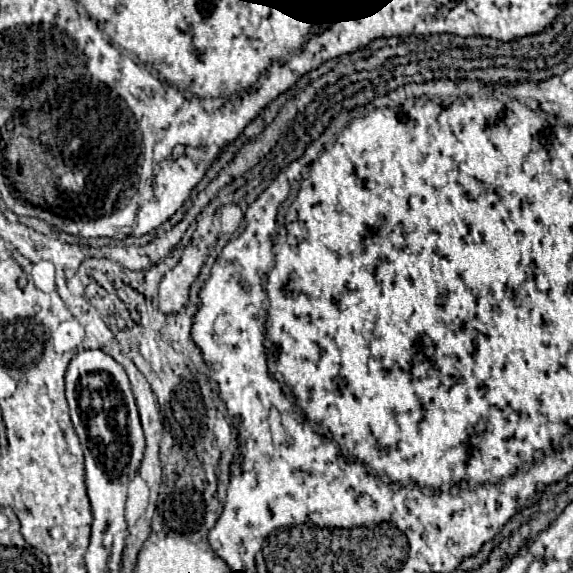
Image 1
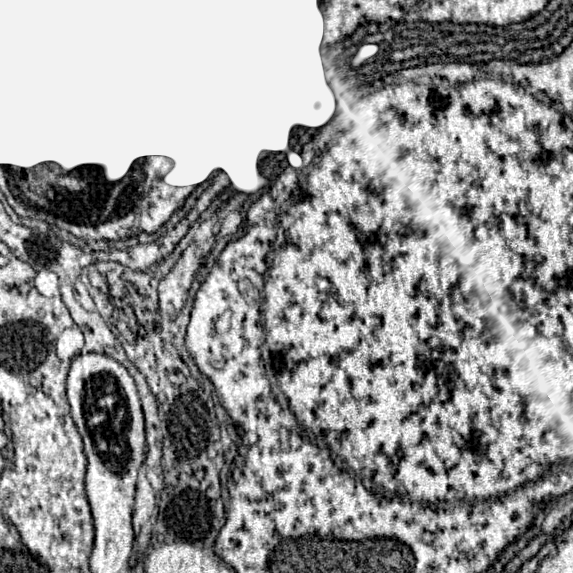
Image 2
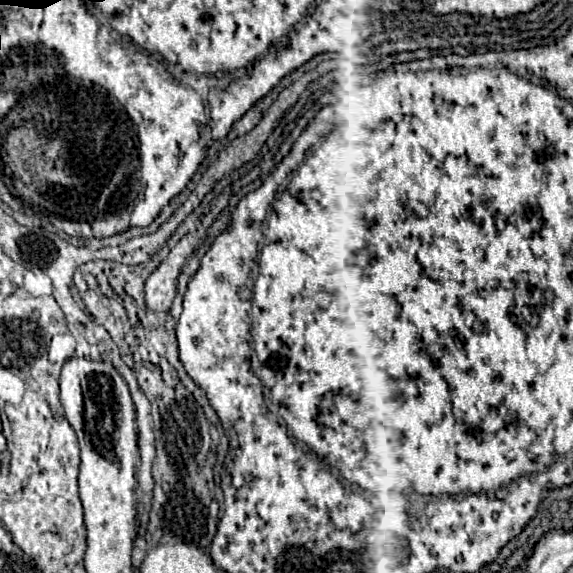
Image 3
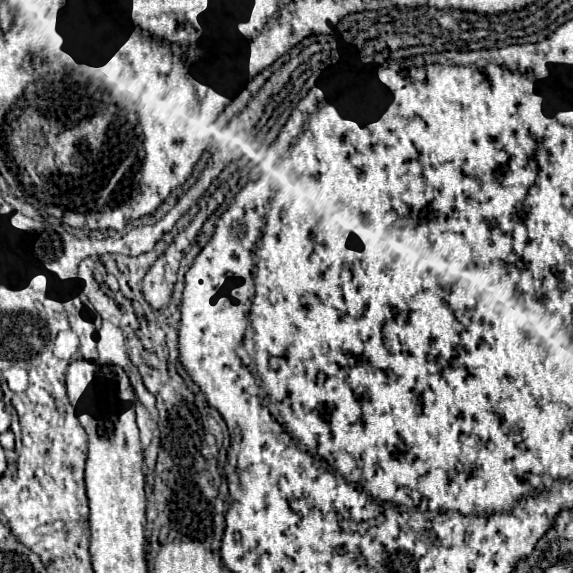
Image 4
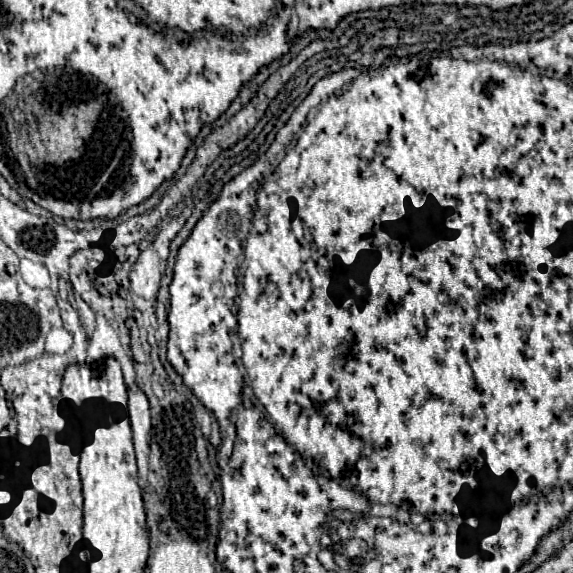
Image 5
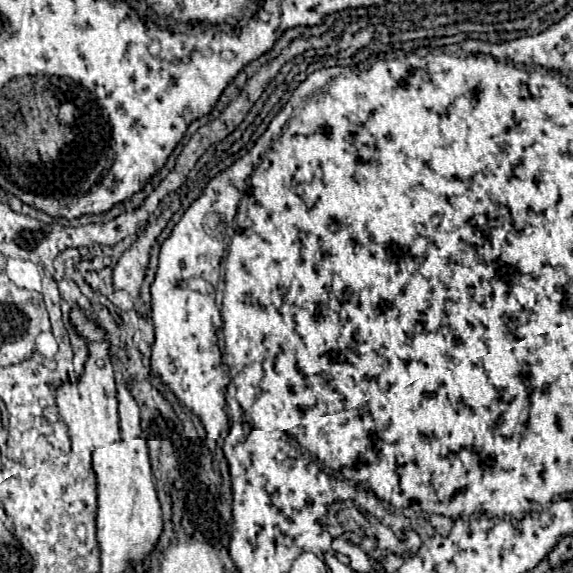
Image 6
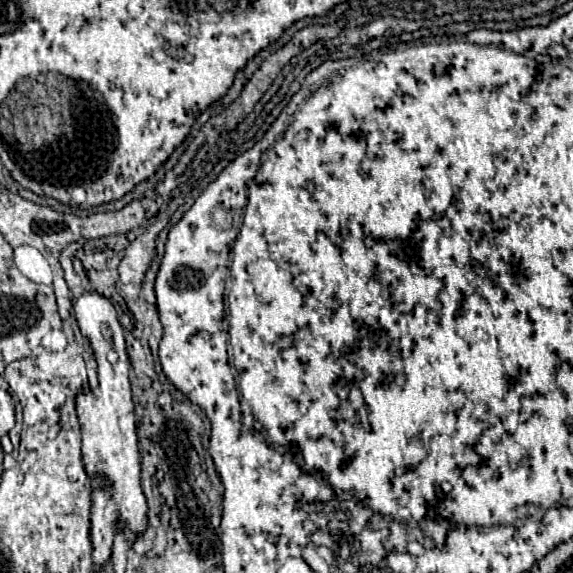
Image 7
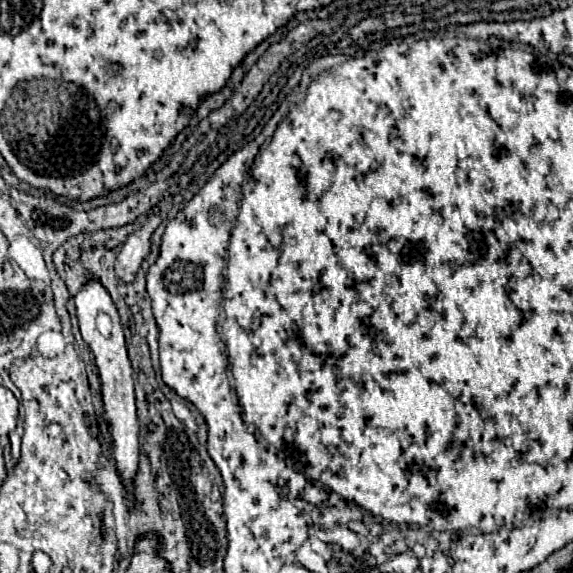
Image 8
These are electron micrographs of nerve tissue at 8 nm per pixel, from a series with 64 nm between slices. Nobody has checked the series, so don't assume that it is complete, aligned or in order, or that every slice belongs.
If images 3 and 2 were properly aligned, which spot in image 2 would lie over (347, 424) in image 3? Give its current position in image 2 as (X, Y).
(351, 423)

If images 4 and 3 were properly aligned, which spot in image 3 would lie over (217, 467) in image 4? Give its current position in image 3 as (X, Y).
(211, 471)

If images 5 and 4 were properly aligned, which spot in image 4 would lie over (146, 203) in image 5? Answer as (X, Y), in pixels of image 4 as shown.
(152, 207)

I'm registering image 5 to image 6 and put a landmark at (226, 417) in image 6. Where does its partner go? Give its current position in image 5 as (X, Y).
(237, 413)

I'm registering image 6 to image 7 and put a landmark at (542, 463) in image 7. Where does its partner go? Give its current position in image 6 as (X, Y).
(553, 459)

